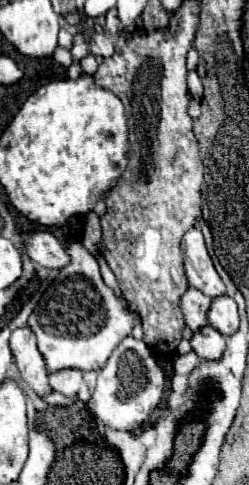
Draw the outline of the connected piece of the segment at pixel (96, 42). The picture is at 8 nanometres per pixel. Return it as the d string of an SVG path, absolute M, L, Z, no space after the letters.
M101 31L101 33L93 33L91 35L91 43L89 43L89 49L91 49L91 53L95 55L95 57L111 57L113 55L113 51L115 51L115 47L113 47L113 43L111 43L111 39Z

